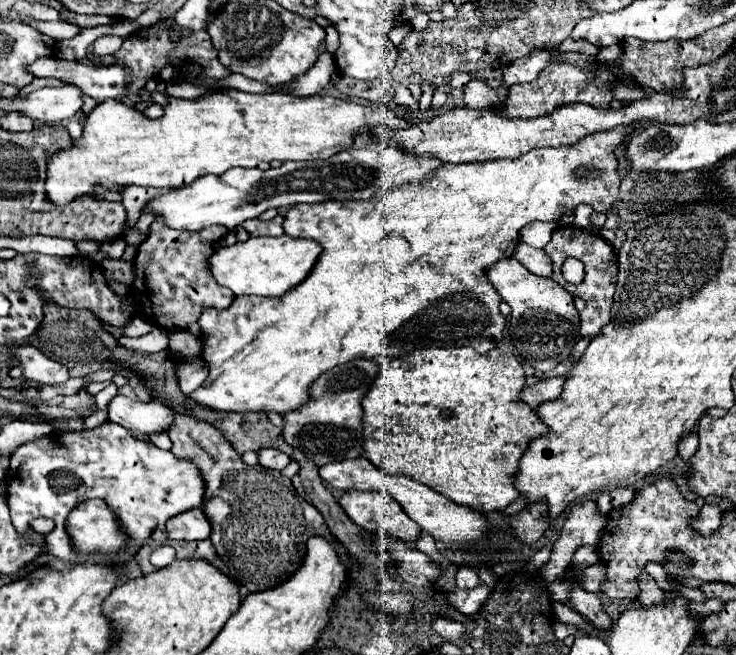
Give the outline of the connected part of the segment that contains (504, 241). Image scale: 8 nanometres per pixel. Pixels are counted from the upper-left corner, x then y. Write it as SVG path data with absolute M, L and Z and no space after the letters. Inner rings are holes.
M633 124L627 126L617 126L613 128L613 132L595 132L593 136L585 136L583 140L579 140L573 146L563 146L563 148L549 148L547 152L541 150L533 150L521 158L515 160L491 160L491 162L483 162L483 164L445 164L443 168L437 168L431 174L431 180L425 182L405 182L401 186L395 186L391 190L383 190L377 194L377 198L373 200L357 200L357 202L347 202L347 200L327 200L327 202L317 202L317 204L295 204L293 208L289 208L285 212L285 220L283 220L283 230L285 234L293 236L293 238L313 238L323 246L323 252L313 268L313 272L307 276L305 282L301 282L297 288L293 288L291 292L287 292L281 298L263 298L263 296L237 296L233 300L233 304L225 310L213 310L207 308L201 314L199 326L201 326L201 340L205 344L205 352L203 358L207 362L209 368L209 376L207 380L195 390L191 392L193 400L207 404L209 408L217 408L217 410L233 410L233 412L291 412L293 408L299 408L301 404L305 404L305 400L309 400L309 384L313 384L313 380L317 380L317 376L321 376L323 372L335 368L337 364L345 364L349 360L357 360L357 358L373 358L373 356L387 356L387 358L397 358L405 352L411 352L415 348L455 348L455 346L471 346L477 352L485 354L491 348L495 348L493 344L497 344L501 340L503 328L505 328L505 318L499 312L499 304L501 304L501 296L499 292L493 288L493 284L487 280L487 268L491 264L495 264L497 260L507 258L507 249L509 248L509 257L513 256L517 242L519 242L519 230L535 220L541 222L557 222L563 218L563 214L573 214L575 208L579 204L589 204L595 212L601 214L609 214L613 202L617 200L617 192L619 192L619 182L621 182L621 174L617 172L617 158L615 158L615 150L623 144L623 138L627 138L631 132L635 130ZM579 168L585 168L589 174L595 176L587 176L585 180L577 178Z

